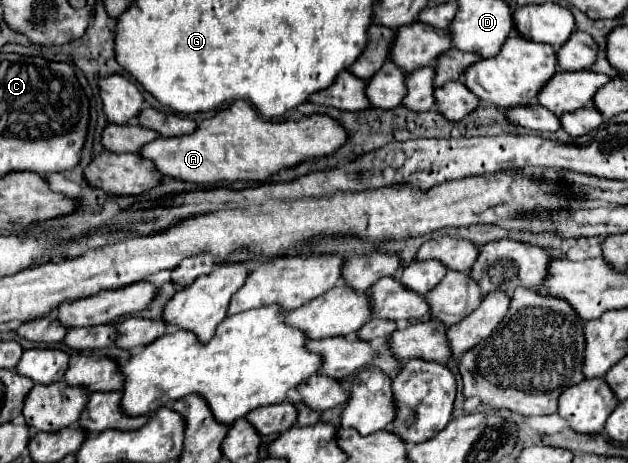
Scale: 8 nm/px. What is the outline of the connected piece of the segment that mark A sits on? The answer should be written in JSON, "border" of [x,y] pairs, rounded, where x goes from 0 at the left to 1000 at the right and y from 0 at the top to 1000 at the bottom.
{"border":[[[373,218],[369,231],[322,261],[303,292],[248,300],[226,322],[258,378],[309,391],[424,391],[436,374],[471,361],[487,343],[535,330],[554,300],[554,283],[525,248],[490,248],[475,261],[420,261],[395,218]]]}

